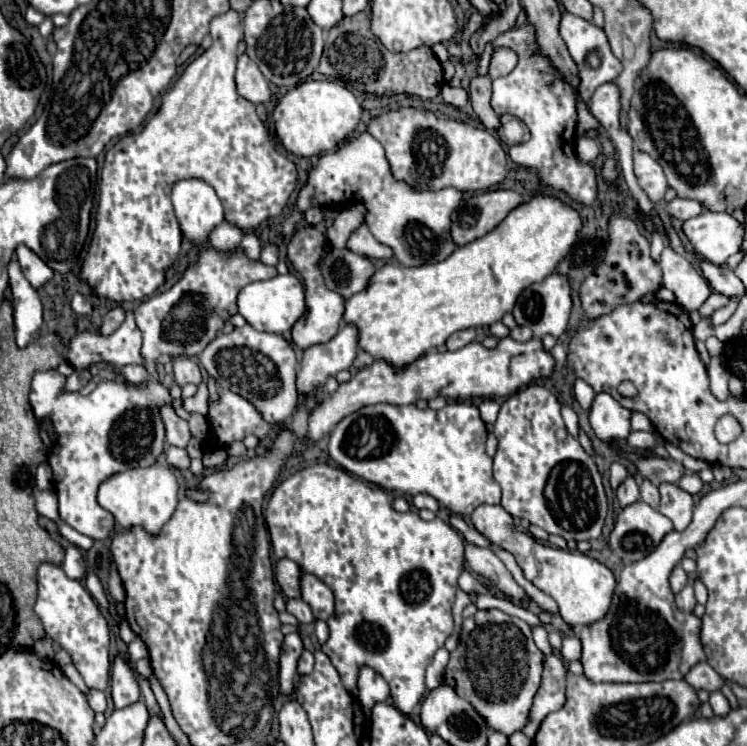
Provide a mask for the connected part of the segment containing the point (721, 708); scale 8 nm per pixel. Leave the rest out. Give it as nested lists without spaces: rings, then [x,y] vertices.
[[[714,691],[710,695],[710,705],[714,709],[714,715],[716,717],[726,717],[730,713],[730,705],[728,705],[728,699],[720,693],[720,691]]]

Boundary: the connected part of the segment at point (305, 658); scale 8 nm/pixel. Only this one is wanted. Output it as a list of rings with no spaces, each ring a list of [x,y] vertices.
[[[306,649],[300,655],[300,661],[298,661],[298,673],[300,675],[306,675],[306,673],[312,673],[312,669],[314,669],[314,655]]]

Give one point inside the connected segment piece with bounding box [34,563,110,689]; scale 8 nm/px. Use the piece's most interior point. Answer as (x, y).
(70, 616)

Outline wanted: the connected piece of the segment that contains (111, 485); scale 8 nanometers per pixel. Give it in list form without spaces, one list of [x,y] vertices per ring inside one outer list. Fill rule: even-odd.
[[[154,463],[150,467],[134,467],[122,473],[110,475],[100,483],[98,503],[108,509],[116,521],[128,529],[130,525],[142,525],[150,533],[158,533],[162,525],[172,517],[178,505],[178,481],[170,465]]]

